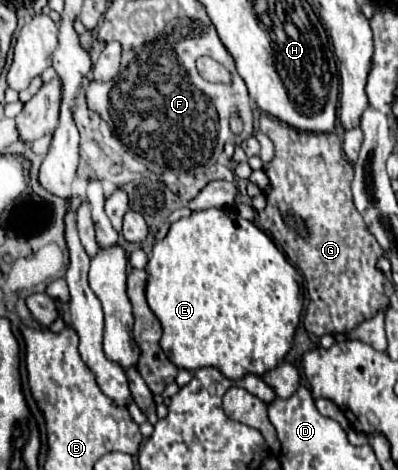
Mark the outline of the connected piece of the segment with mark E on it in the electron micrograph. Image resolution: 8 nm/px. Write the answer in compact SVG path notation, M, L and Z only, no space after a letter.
M200 210L200 212L192 212L188 218L180 218L178 222L174 222L170 226L170 232L164 240L154 244L152 250L152 258L148 260L146 266L148 282L146 282L146 302L150 306L150 310L154 312L154 316L160 320L162 324L162 340L160 346L166 352L166 356L184 370L198 370L204 366L214 366L218 368L226 378L230 380L240 380L246 374L266 374L270 370L276 368L278 360L286 356L286 352L290 350L296 326L300 322L300 314L302 314L302 276L298 274L298 270L284 258L284 254L276 248L276 244L270 240L270 236L266 232L262 232L254 222L248 222L244 218L240 218L234 210Z

